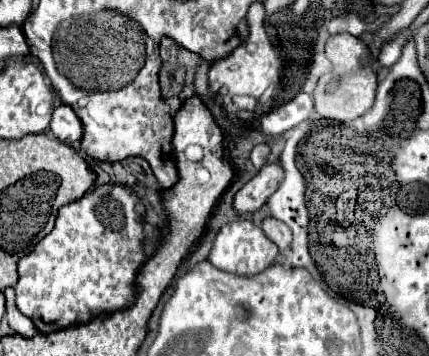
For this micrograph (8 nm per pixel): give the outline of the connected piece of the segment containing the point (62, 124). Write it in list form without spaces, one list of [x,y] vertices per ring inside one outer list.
[[[59,106],[53,110],[49,130],[57,140],[61,140],[65,144],[71,144],[71,142],[83,138],[81,120],[77,118],[77,114],[69,106]]]

